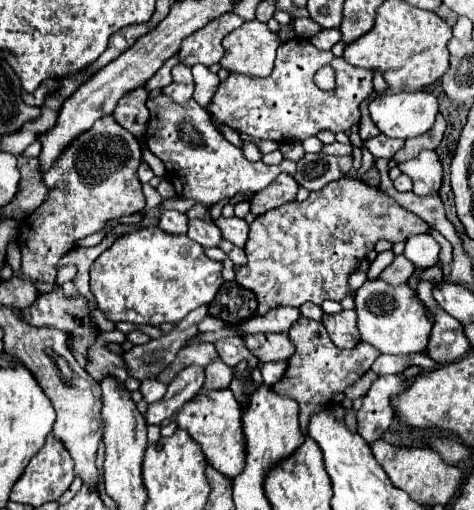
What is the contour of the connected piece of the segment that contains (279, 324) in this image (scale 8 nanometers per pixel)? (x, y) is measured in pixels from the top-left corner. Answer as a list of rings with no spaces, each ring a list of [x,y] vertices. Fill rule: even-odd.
[[[279,306],[275,310],[269,310],[269,314],[249,318],[241,326],[237,326],[243,334],[259,334],[259,332],[287,332],[291,324],[299,318],[299,308],[287,308]]]

